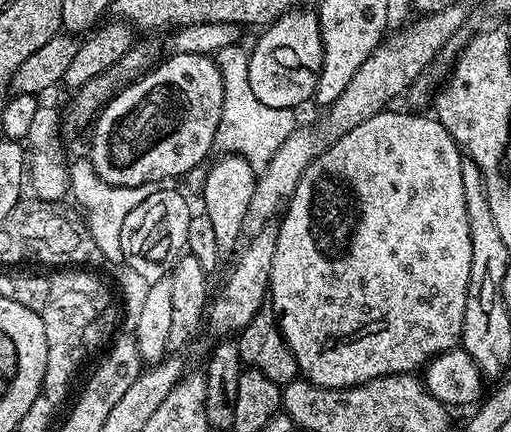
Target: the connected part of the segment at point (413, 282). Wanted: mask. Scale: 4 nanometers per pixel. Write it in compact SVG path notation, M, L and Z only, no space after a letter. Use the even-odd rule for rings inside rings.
M387 108L381 114L364 120L364 124L356 124L352 132L340 136L324 153L317 155L300 176L279 224L279 235L276 236L275 251L272 252L268 302L292 356L296 356L301 377L311 386L339 390L345 386L359 386L389 374L414 372L418 365L419 369L434 355L455 349L462 340L468 280L472 272L472 236L468 232L468 208L464 204L462 179L464 154L437 118L425 118L422 114L401 114L394 109Z

